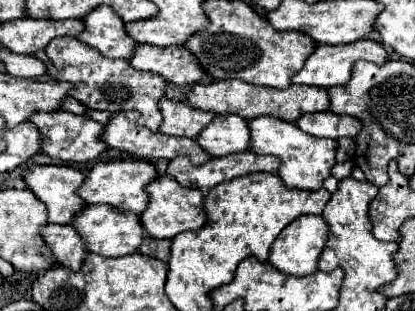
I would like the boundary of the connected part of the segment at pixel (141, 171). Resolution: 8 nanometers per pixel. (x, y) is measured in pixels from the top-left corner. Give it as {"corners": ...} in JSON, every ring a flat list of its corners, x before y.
{"corners":[[139,158,99,162,89,170,89,174,87,174,85,182,79,186,77,194,81,196,81,200,85,204,107,204,107,206,121,210,121,212,141,214,147,206,145,186,149,184,149,180,155,180,155,178,157,178,155,166,145,162,145,160,139,160]]}

